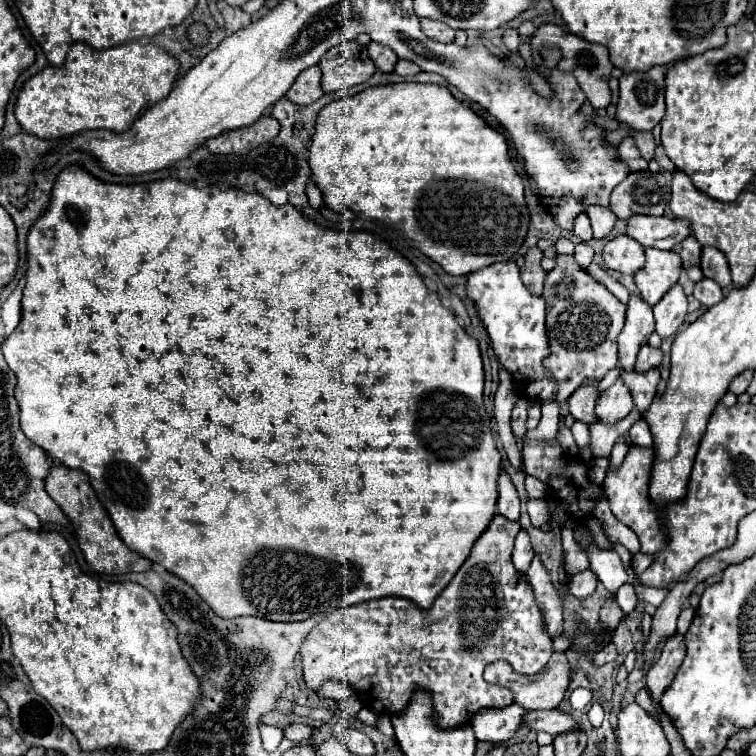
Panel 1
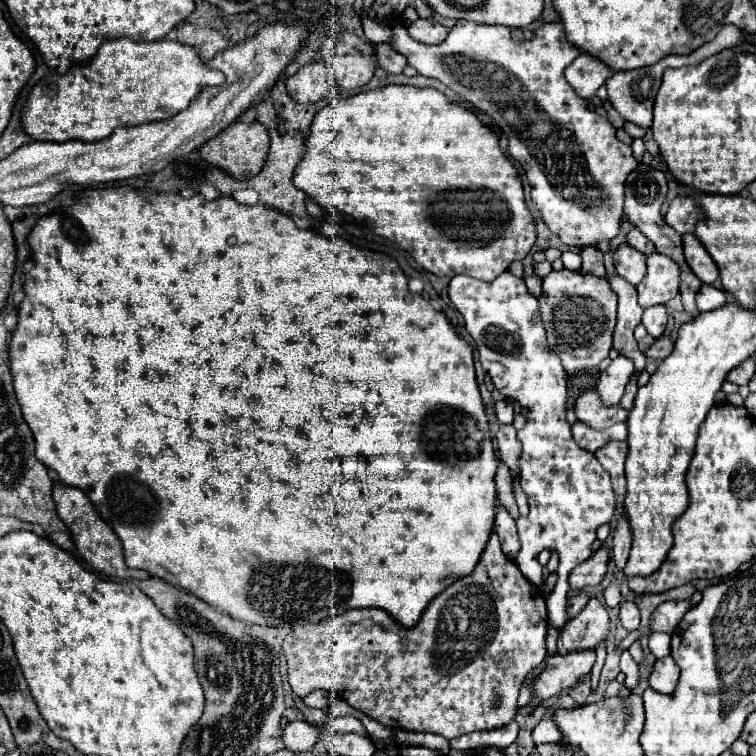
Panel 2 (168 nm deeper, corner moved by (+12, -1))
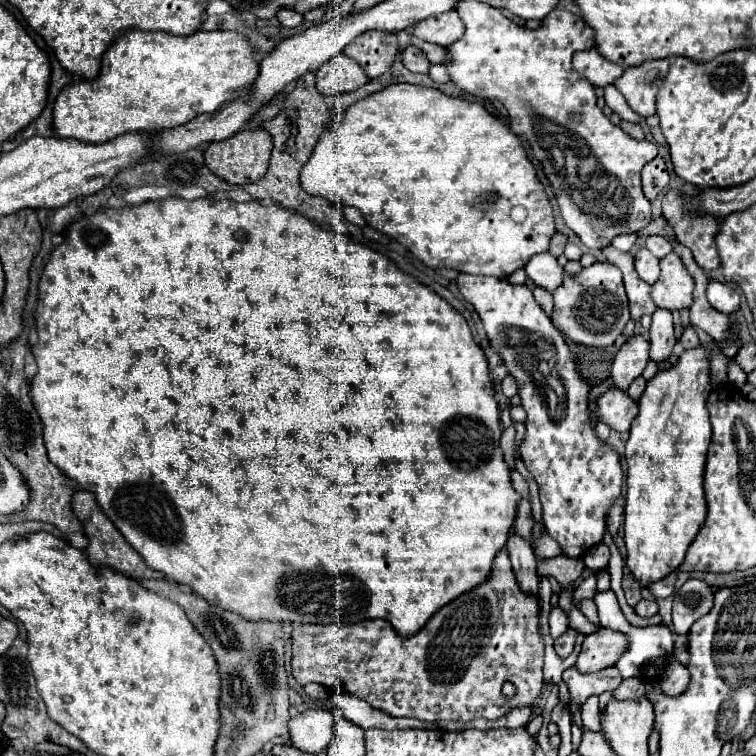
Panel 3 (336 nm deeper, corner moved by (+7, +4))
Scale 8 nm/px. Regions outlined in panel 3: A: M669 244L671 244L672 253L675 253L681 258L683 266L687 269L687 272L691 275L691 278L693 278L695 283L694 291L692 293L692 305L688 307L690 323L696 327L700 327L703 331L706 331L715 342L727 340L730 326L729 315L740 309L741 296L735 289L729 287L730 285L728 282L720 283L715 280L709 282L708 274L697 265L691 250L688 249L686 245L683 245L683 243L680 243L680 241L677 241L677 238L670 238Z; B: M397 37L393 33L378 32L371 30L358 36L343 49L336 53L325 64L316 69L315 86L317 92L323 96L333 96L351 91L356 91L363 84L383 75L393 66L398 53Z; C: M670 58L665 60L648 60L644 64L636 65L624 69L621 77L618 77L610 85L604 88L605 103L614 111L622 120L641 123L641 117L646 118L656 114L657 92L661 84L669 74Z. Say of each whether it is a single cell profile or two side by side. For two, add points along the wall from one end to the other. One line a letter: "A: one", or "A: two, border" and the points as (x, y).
A: two, border (710, 282), (705, 290), (706, 299), (714, 308), (728, 316)
B: two, border (341, 52), (352, 58), (365, 75), (370, 78)
C: two, border (611, 84), (625, 100), (641, 116)

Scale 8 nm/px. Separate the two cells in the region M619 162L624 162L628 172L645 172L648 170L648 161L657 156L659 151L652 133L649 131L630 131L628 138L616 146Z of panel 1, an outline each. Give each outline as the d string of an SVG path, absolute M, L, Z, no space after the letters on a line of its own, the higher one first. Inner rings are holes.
M630 131L628 138L631 138L634 142L634 145L638 148L638 152L642 154L642 157L646 159L646 162L652 161L657 156L657 153L654 151L659 151L659 147L656 145L656 141L652 133L649 131Z
M625 138L616 146L619 162L624 162L628 172L645 172L648 170L648 162L638 152L638 148L634 145L631 138Z

